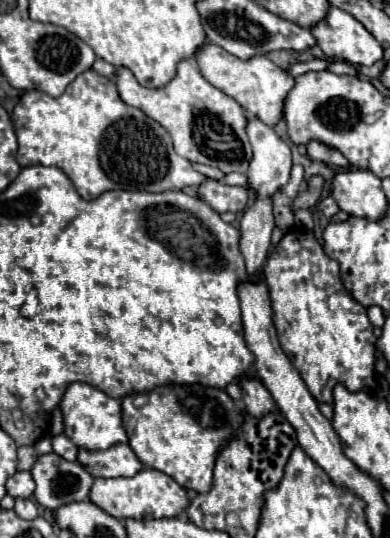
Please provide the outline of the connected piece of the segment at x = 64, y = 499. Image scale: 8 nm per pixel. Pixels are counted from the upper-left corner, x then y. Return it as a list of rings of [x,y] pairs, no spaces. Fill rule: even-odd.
[[[56,453],[40,455],[30,473],[36,481],[36,501],[50,511],[64,503],[86,501],[94,483],[80,463],[66,461]]]

